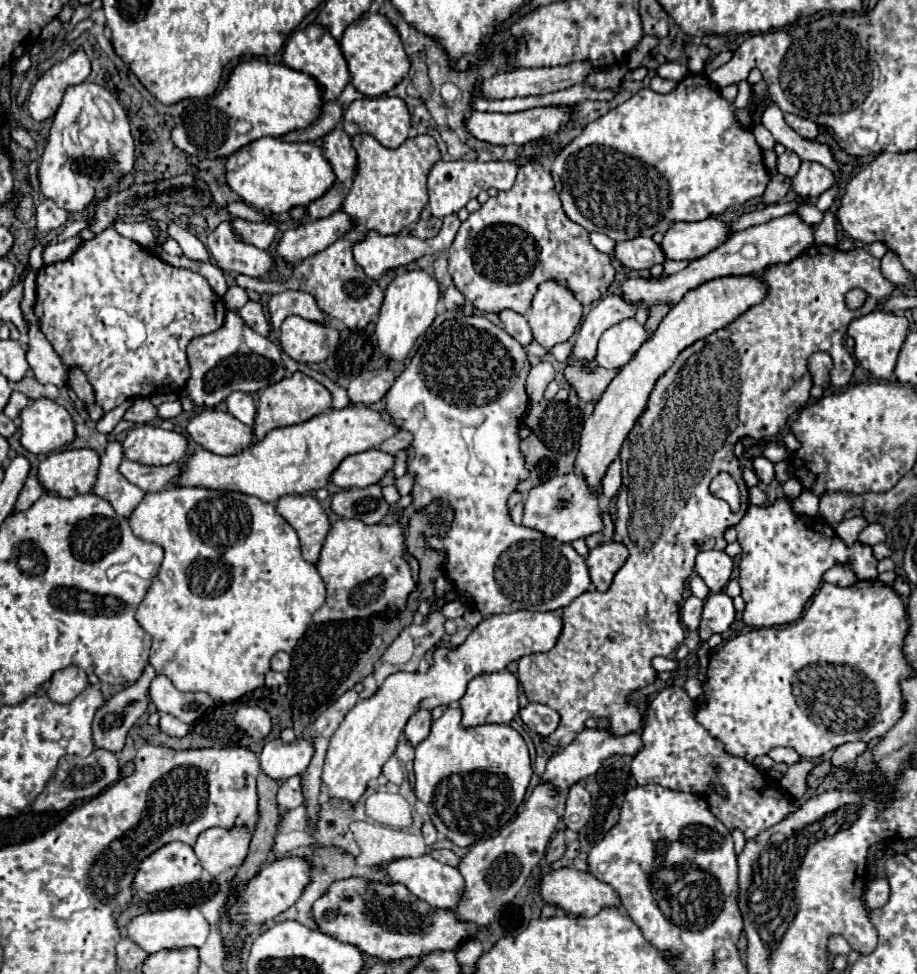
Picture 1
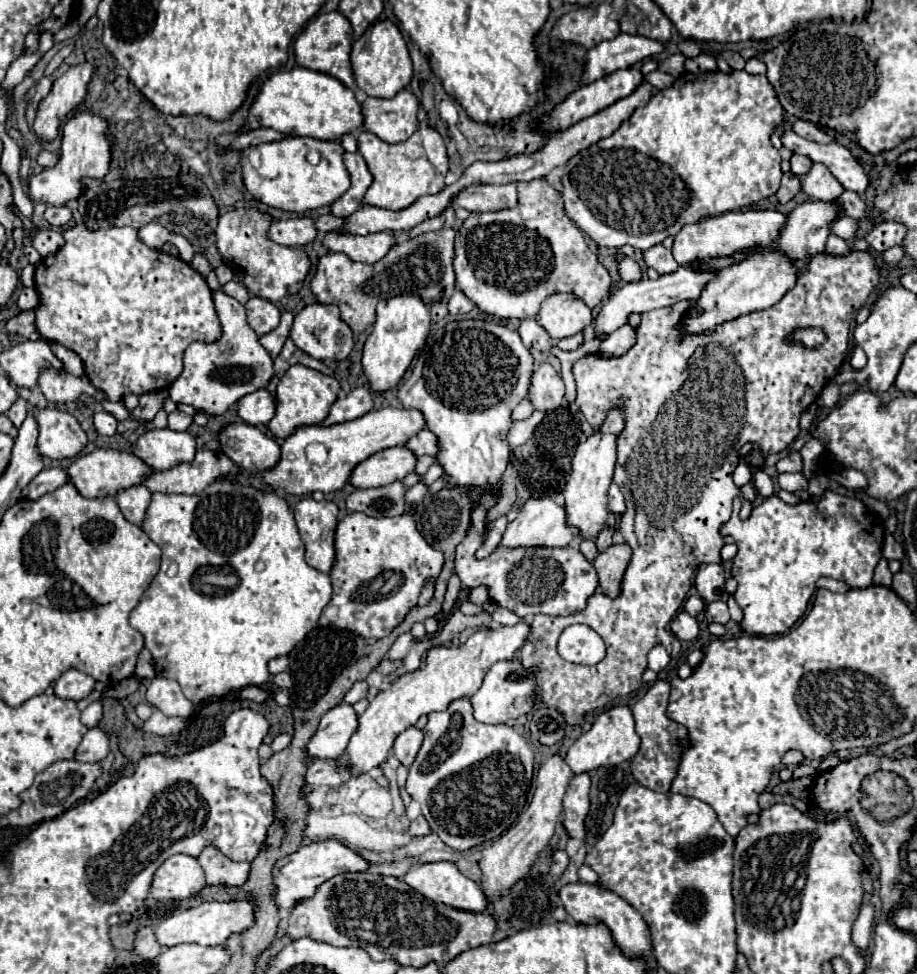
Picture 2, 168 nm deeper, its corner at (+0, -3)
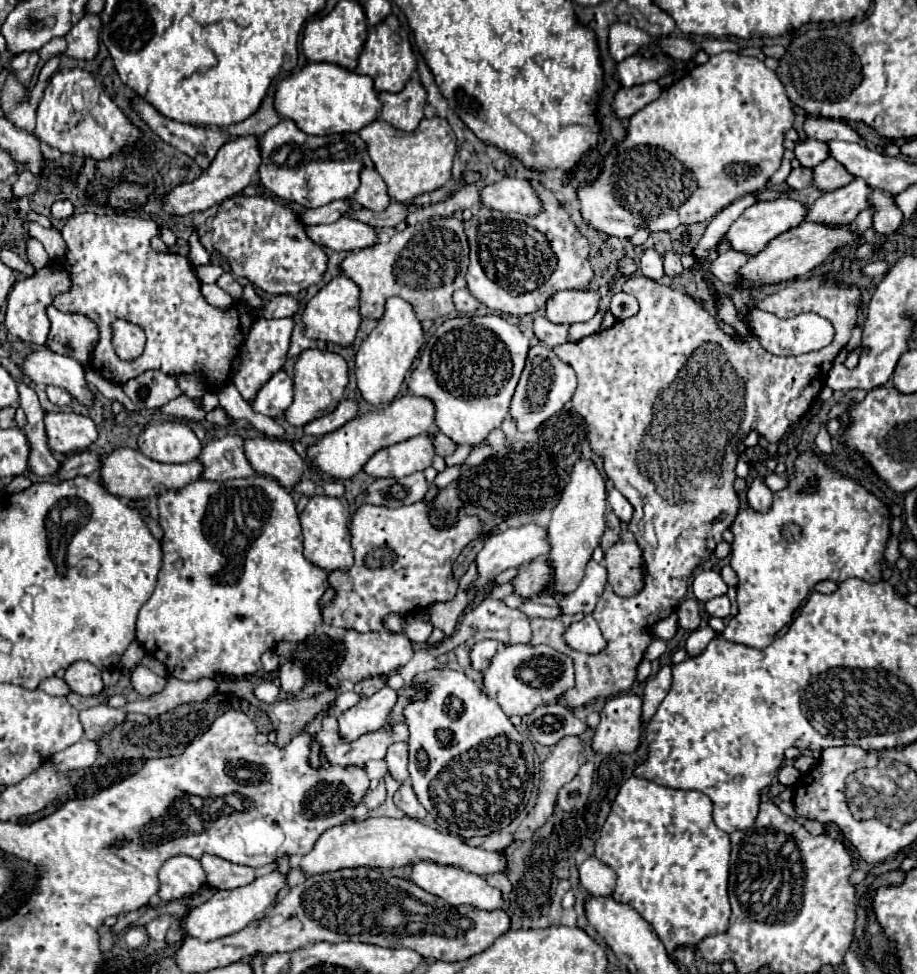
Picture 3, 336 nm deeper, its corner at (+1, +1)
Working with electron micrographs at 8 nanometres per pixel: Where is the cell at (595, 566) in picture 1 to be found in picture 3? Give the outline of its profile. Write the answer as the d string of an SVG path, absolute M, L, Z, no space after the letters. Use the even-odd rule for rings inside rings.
M617 542L605 550L605 568L609 572L609 586L617 596L635 596L643 588L647 572L637 542Z

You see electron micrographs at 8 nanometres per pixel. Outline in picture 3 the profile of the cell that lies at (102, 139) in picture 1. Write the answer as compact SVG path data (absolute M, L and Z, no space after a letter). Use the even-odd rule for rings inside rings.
M21 172L13 184L13 196L19 198L19 196L29 196L37 190L37 178L31 174L31 172Z

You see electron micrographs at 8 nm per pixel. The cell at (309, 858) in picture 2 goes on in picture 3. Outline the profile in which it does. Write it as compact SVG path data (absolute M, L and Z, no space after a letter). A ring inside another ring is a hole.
M367 818L363 822L347 822L341 826L333 826L325 830L313 850L301 858L299 868L305 874L323 874L341 868L395 868L417 862L457 866L477 876L489 876L507 870L507 860L503 852L489 852L479 846L469 846L459 836L433 830L413 818Z

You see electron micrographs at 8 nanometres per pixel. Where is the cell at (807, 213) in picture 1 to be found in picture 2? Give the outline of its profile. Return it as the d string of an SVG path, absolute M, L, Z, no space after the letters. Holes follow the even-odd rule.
M840 216L840 218L836 218L836 222L832 222L832 234L840 236L844 240L850 240L856 230L858 230L858 226L856 226L856 220L852 220L852 218Z

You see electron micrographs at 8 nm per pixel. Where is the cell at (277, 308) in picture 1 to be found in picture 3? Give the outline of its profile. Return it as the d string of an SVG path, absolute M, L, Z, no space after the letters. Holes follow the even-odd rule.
M259 318L247 338L245 338L245 346L243 346L243 354L241 354L241 362L237 372L233 374L233 386L239 390L239 394L243 396L245 402L253 402L255 394L259 392L259 386L263 386L263 382L267 382L267 378L271 378L271 374L279 372L287 360L287 350L289 350L289 342L291 342L291 332L293 332L293 318L279 318L279 320L267 320L267 318Z

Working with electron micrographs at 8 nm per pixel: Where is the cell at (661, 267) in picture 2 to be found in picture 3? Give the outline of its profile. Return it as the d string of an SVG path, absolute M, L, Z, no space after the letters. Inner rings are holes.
M665 252L663 264L665 264L665 274L667 274L667 276L681 276L681 274L683 274L681 258L679 258L675 252Z

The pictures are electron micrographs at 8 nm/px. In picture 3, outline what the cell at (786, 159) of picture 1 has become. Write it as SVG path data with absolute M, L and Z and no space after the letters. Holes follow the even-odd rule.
M805 138L803 142L799 142L795 146L795 156L797 156L797 160L803 166L815 168L817 164L821 164L823 160L829 158L827 142L819 142L819 140L813 140L813 138Z

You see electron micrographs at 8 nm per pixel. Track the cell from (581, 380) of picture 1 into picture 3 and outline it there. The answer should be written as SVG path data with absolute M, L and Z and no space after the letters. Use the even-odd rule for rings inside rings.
M633 274L627 276L623 292L637 298L639 312L635 316L617 320L611 328L585 336L579 342L567 342L553 348L555 354L563 362L571 364L577 372L579 386L571 400L573 412L585 418L587 430L591 432L587 432L591 450L603 458L607 478L617 484L619 492L635 508L631 532L643 550L647 568L645 588L637 596L619 598L609 586L601 594L593 618L597 620L607 646L599 654L577 652L563 640L567 626L573 621L582 620L583 614L563 614L555 620L531 620L531 644L549 644L551 648L571 656L575 662L575 688L565 694L569 708L583 706L593 698L609 698L631 688L637 678L637 666L643 660L649 642L653 640L649 626L671 616L671 612L681 604L687 594L693 570L713 554L715 546L723 540L723 532L731 526L739 510L739 498L733 490L739 442L751 430L765 434L769 442L777 442L787 432L787 428L811 408L821 388L825 386L827 372L835 356L851 338L851 330L857 324L857 306L861 302L861 292L857 286L845 288L833 282L825 282L823 278L795 282L785 290L757 302L757 308L775 312L777 316L781 316L781 312L791 312L791 316L813 312L827 318L835 328L835 340L827 348L801 356L781 358L765 352L757 338L751 334L745 342L725 334L717 326L717 320L697 300L681 290L661 286L655 280ZM721 512L725 512L725 520L713 522Z

